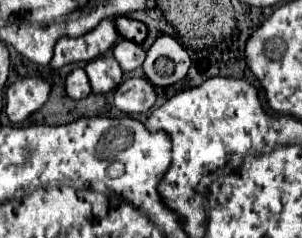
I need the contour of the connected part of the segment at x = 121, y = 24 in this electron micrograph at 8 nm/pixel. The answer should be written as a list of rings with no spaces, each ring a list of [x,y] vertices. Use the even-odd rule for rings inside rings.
[[[116,17],[114,27],[116,27],[118,35],[122,35],[122,37],[134,41],[134,43],[142,43],[144,37],[146,37],[146,31],[148,31],[144,23],[128,19],[128,17]]]

